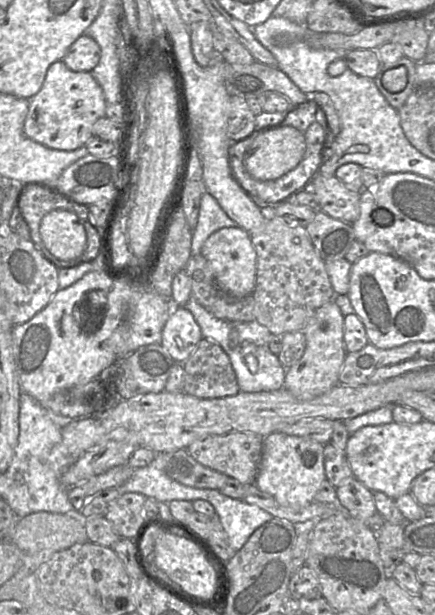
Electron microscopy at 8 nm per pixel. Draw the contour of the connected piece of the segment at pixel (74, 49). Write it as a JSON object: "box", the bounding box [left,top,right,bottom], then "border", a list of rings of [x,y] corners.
{"box":[62,34,99,72],"border":[[[82,34],[69,47],[62,61],[72,71],[91,72],[99,59],[99,45],[91,37]]]}

